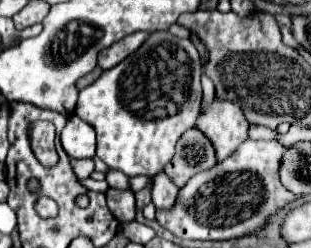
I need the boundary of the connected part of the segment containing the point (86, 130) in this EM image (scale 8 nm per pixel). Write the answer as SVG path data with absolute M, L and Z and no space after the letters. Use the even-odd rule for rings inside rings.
M69 116L63 132L61 132L61 144L69 158L93 158L95 156L95 144L97 134L91 124L85 120L79 120L79 116Z

